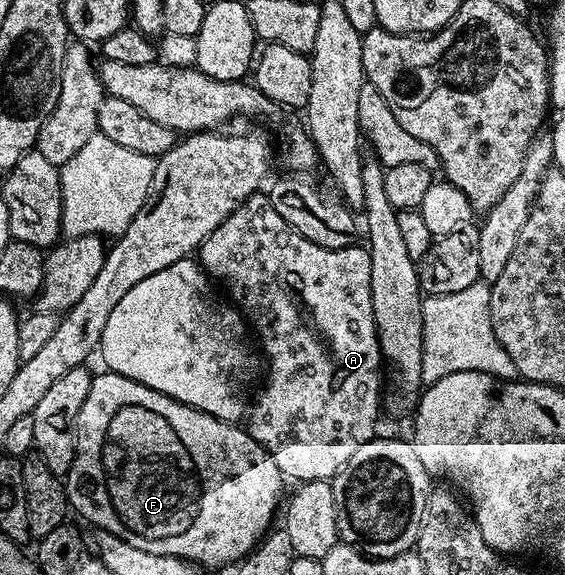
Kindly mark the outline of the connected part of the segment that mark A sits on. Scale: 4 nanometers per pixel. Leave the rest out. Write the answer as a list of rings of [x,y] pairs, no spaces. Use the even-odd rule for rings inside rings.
[[[258,193],[251,196],[250,199],[245,200],[241,206],[236,207],[236,209],[234,209],[219,225],[219,229],[212,231],[212,233],[201,242],[199,248],[199,262],[201,268],[204,269],[210,280],[217,281],[217,279],[221,279],[222,285],[229,290],[230,297],[228,296],[228,298],[239,308],[242,316],[247,320],[248,326],[252,328],[252,330],[253,327],[257,330],[257,335],[261,338],[262,348],[260,347],[260,350],[263,352],[264,362],[265,359],[269,362],[269,372],[265,375],[265,384],[262,385],[261,392],[257,395],[257,400],[255,400],[254,403],[251,403],[251,406],[247,411],[247,420],[249,419],[249,423],[247,422],[247,430],[249,436],[264,447],[266,453],[268,453],[268,455],[275,461],[275,465],[280,469],[282,476],[284,476],[286,480],[297,479],[296,482],[298,484],[310,483],[316,479],[331,481],[344,469],[347,465],[347,461],[351,461],[351,457],[355,457],[355,453],[359,450],[359,445],[363,445],[368,439],[374,438],[376,431],[373,430],[377,427],[377,410],[381,407],[381,367],[383,371],[383,360],[381,357],[381,342],[377,340],[377,326],[375,325],[375,317],[373,316],[373,302],[371,301],[371,257],[369,256],[368,250],[366,250],[364,246],[360,247],[360,245],[344,247],[343,249],[327,249],[323,245],[315,245],[315,241],[307,241],[307,237],[300,235],[290,223],[283,221],[283,217],[279,217],[279,213],[275,213],[273,207],[270,207],[268,194]]]

